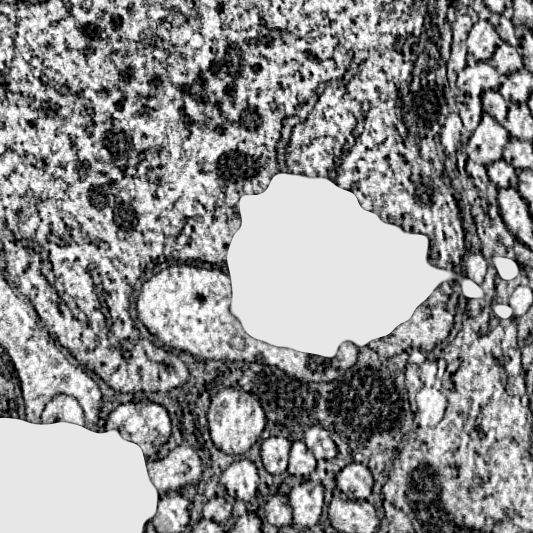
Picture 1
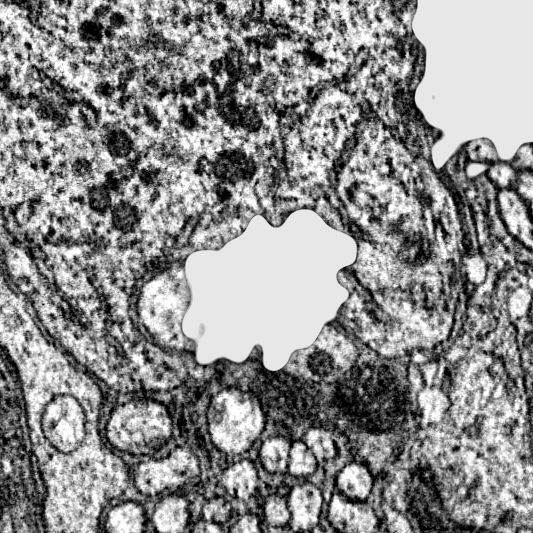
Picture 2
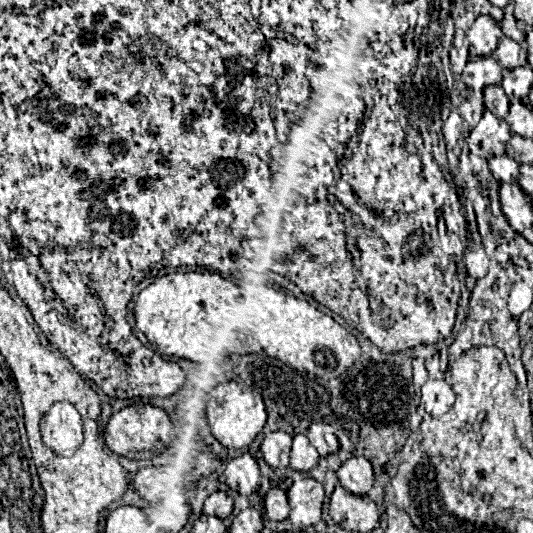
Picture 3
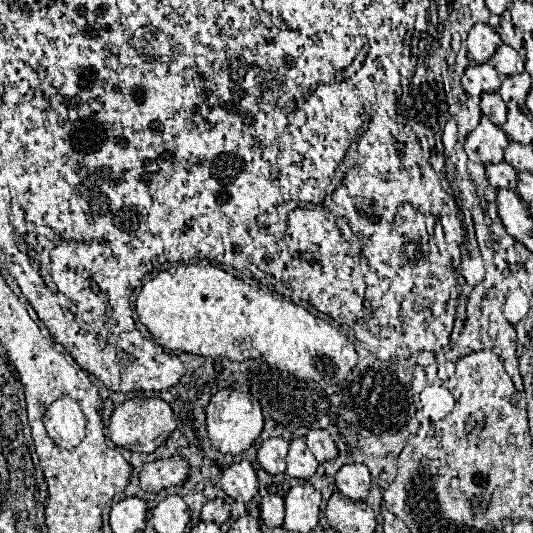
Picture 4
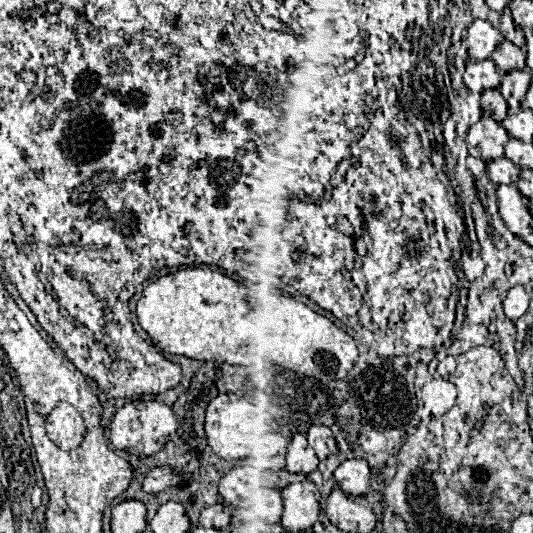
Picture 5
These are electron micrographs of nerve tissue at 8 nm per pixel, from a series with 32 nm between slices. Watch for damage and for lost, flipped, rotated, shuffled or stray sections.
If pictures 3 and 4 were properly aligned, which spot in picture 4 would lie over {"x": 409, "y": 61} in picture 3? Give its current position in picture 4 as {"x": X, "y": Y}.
{"x": 407, "y": 67}

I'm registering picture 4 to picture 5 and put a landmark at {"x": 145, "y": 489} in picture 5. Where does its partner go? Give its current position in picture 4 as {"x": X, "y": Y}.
{"x": 146, "y": 485}

